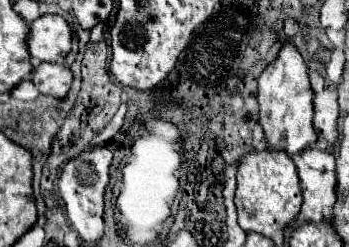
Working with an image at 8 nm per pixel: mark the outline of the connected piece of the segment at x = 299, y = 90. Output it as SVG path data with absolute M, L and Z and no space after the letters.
M286 43L278 57L260 73L258 77L258 103L260 103L260 123L264 135L272 149L282 149L290 157L300 153L304 147L316 143L318 135L312 125L312 87L308 79L308 67L304 57L292 43Z

